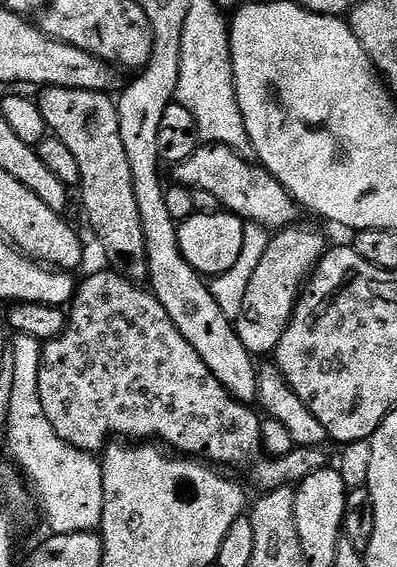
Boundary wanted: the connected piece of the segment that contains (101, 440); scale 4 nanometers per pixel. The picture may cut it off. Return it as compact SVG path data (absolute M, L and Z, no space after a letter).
M106 273L91 274L84 282L78 283L75 296L69 303L67 326L59 338L48 341L43 348L41 372L39 373L41 408L45 408L45 417L49 420L49 424L53 424L53 432L57 432L57 436L61 436L61 440L65 440L65 444L83 450L86 454L98 455L112 440L154 440L164 447L170 448L176 455L202 460L216 468L232 466L235 470L247 470L252 484L259 489L259 492L279 490L282 486L298 487L299 483L305 480L305 476L313 476L313 472L324 469L328 465L327 458L323 455L324 451L309 446L298 447L282 456L265 456L262 421L256 418L255 422L255 414L251 411L252 407L234 398L216 380L213 372L209 372L209 368L205 368L205 360L201 360L201 356L197 356L193 344L189 344L189 340L185 340L185 336L181 336L181 332L177 332L177 324L173 324L173 320L169 320L169 312L165 312L165 308L155 299L155 295L151 293L150 289L130 282L120 274Z

